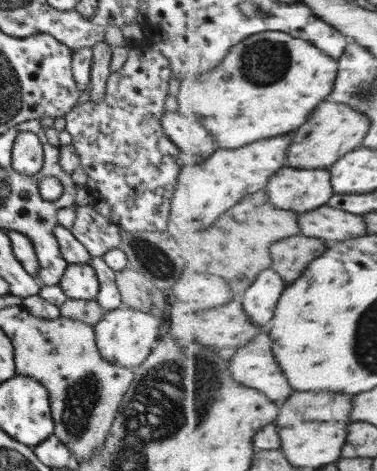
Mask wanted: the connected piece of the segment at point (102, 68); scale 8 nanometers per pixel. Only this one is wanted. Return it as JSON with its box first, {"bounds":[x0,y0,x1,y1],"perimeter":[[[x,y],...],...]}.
{"bounds":[89,40,110,102],"perimeter":[[[101,40],[91,46],[91,65],[89,69],[91,102],[97,102],[103,98],[105,92],[105,80],[110,74],[110,46]]]}

